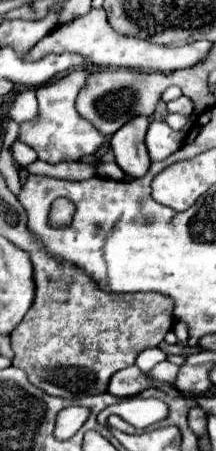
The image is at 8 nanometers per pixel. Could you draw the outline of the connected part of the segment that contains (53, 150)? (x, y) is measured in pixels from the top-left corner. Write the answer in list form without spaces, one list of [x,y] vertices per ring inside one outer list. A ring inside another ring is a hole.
[[[72,70],[70,74],[62,76],[60,80],[38,88],[38,116],[30,122],[20,124],[18,140],[28,144],[30,148],[34,148],[40,160],[46,160],[50,164],[58,164],[58,162],[78,160],[82,156],[90,156],[90,154],[100,152],[100,148],[106,140],[104,134],[100,134],[76,110],[76,96],[84,88],[88,76],[90,76],[88,70]]]

